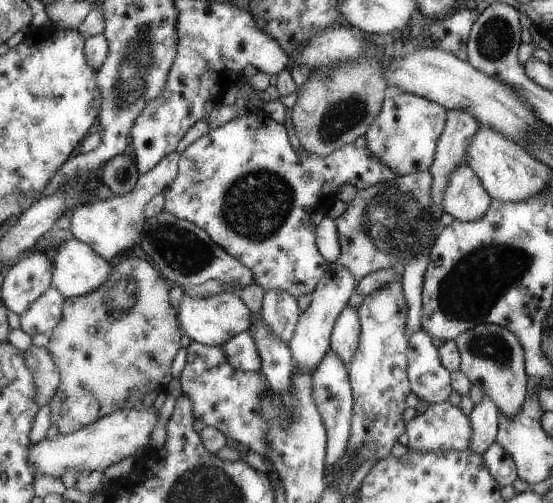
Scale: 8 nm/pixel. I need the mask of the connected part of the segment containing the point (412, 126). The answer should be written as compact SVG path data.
M400 92L392 98L384 98L376 118L362 134L372 160L388 166L395 175L408 175L427 171L435 159L439 138L447 123L447 112L442 106L418 95Z

